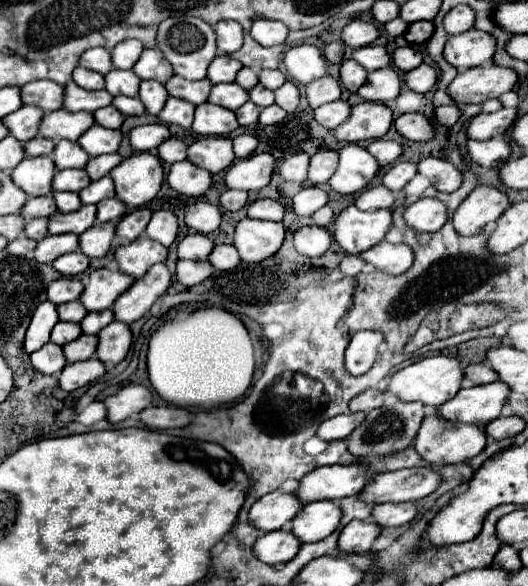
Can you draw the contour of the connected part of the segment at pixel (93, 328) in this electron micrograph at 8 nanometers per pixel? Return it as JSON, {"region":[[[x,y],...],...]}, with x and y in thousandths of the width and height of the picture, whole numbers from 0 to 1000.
{"region":[[[210,526],[191,529],[191,532],[169,532],[157,546],[153,546],[153,563],[157,570],[188,570],[188,563],[195,563],[203,553],[214,549],[214,532]]]}

